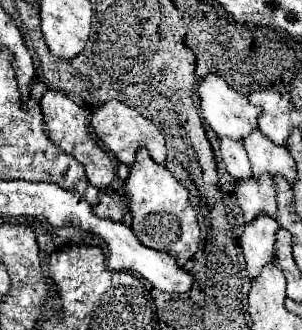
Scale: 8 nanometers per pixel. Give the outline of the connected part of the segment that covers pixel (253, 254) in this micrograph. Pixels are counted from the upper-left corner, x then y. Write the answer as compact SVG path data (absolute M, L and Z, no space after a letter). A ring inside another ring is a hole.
M257 214L251 222L243 226L241 250L249 278L255 278L261 266L273 262L273 254L275 254L273 244L277 230L279 230L277 220L267 214Z

